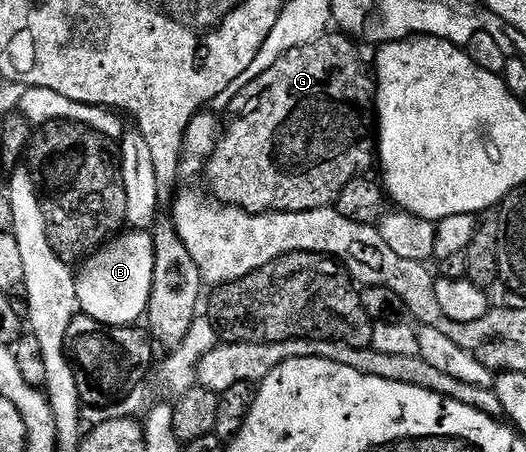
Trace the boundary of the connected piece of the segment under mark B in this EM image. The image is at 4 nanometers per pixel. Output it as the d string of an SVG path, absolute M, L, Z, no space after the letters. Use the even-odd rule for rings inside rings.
M125 230L101 245L76 273L78 306L99 326L124 328L146 315L155 274L154 237L145 230Z

